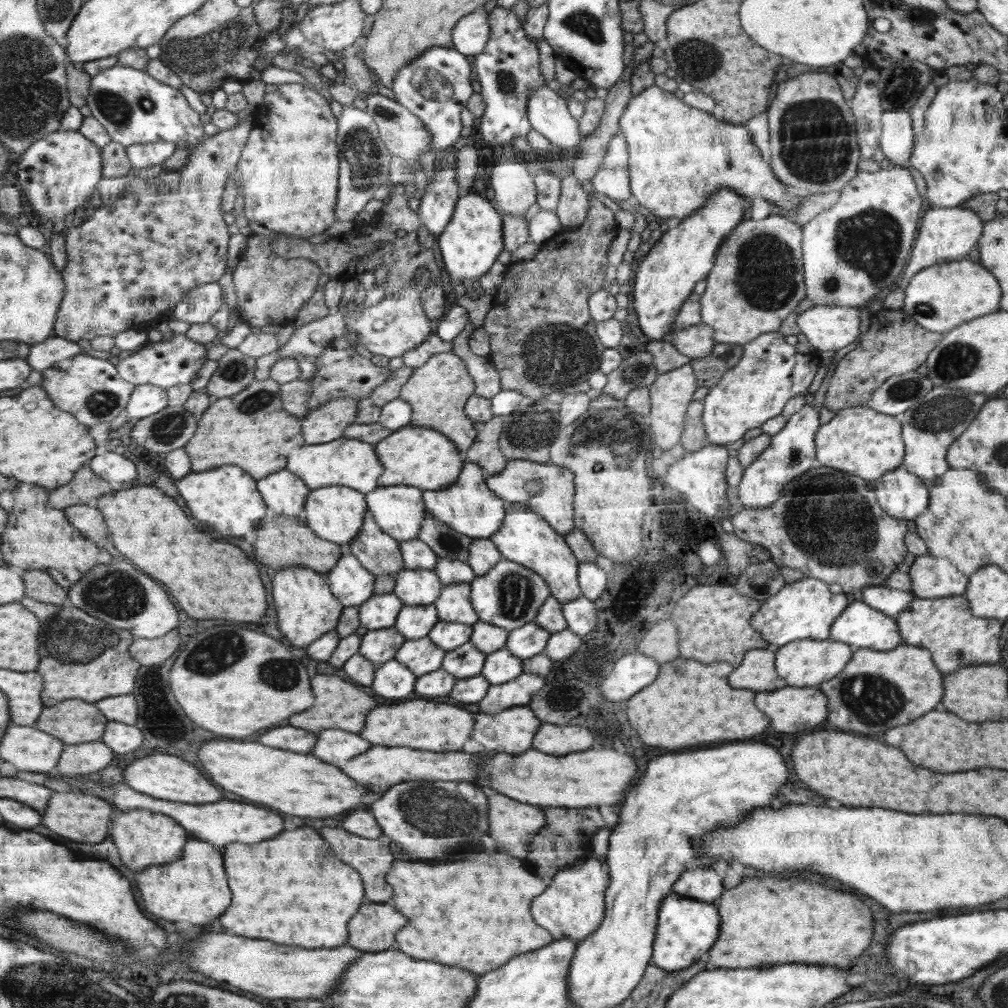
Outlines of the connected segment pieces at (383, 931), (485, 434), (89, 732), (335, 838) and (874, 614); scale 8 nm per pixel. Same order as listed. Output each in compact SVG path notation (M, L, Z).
M366 904L350 920L347 944L361 951L389 949L397 940L396 933L406 926L406 916L388 904Z
M493 416L489 422L473 423L474 426L478 426L478 442L473 442L468 450L463 451L462 458L467 463L477 463L481 466L487 477L501 473L508 464L508 459L500 447L500 436L505 425L505 418Z
M68 700L45 707L36 725L38 730L73 745L98 741L105 734L108 722L94 703Z
M320 828L318 832L326 834L326 842L330 842L330 846L334 846L334 854L338 854L338 858L342 858L342 862L350 862L350 866L354 866L354 870L362 870L362 882L366 882L366 898L368 900L386 902L392 898L393 886L384 880L394 864L394 856L388 848L390 839L384 838L384 836L374 840L360 838L342 828Z
M859 598L850 605L846 614L842 614L842 618L838 618L838 622L833 623L834 634L830 634L830 639L848 644L854 651L891 651L904 644L892 617Z

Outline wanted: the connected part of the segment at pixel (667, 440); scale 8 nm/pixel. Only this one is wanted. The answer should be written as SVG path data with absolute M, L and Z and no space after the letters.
M690 364L671 372L659 374L656 381L648 386L651 398L651 411L647 416L653 433L654 444L663 451L672 448L680 440L684 428L684 414L688 410L688 404L692 402L692 394L698 388L696 384L696 372Z

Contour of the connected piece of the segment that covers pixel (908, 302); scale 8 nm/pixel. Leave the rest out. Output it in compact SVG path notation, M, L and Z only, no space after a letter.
M960 259L942 266L929 266L916 273L905 288L904 307L920 326L932 332L949 332L984 314L999 310L1002 298L998 279L981 263Z

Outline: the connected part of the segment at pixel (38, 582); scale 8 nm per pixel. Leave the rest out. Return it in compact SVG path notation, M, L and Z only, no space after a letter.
M22 571L22 575L26 581L28 596L46 604L62 606L67 603L68 590L54 582L54 579L46 571Z

